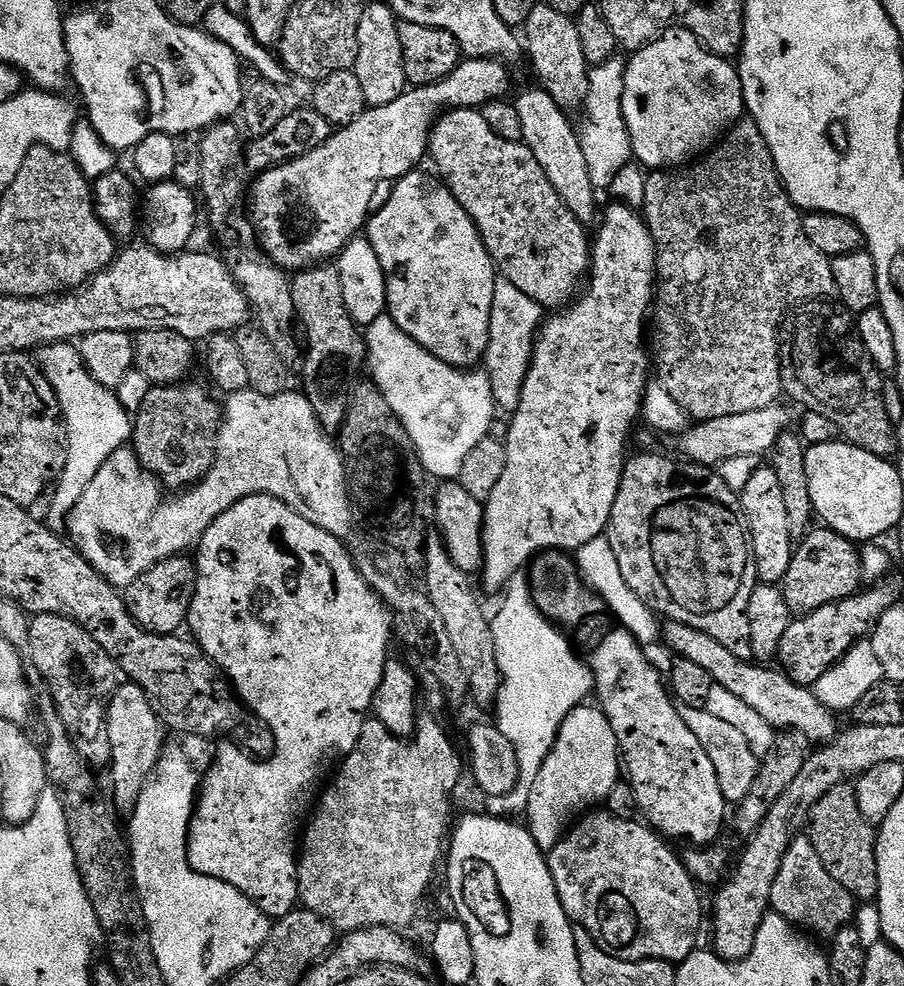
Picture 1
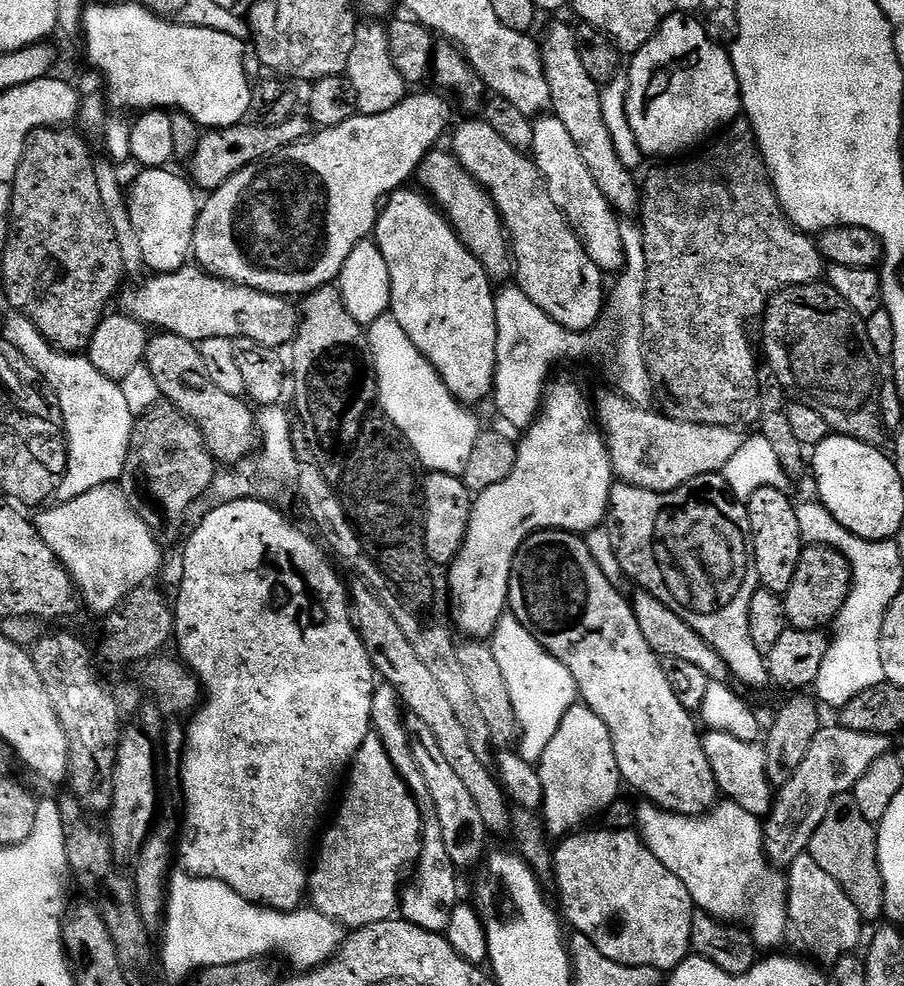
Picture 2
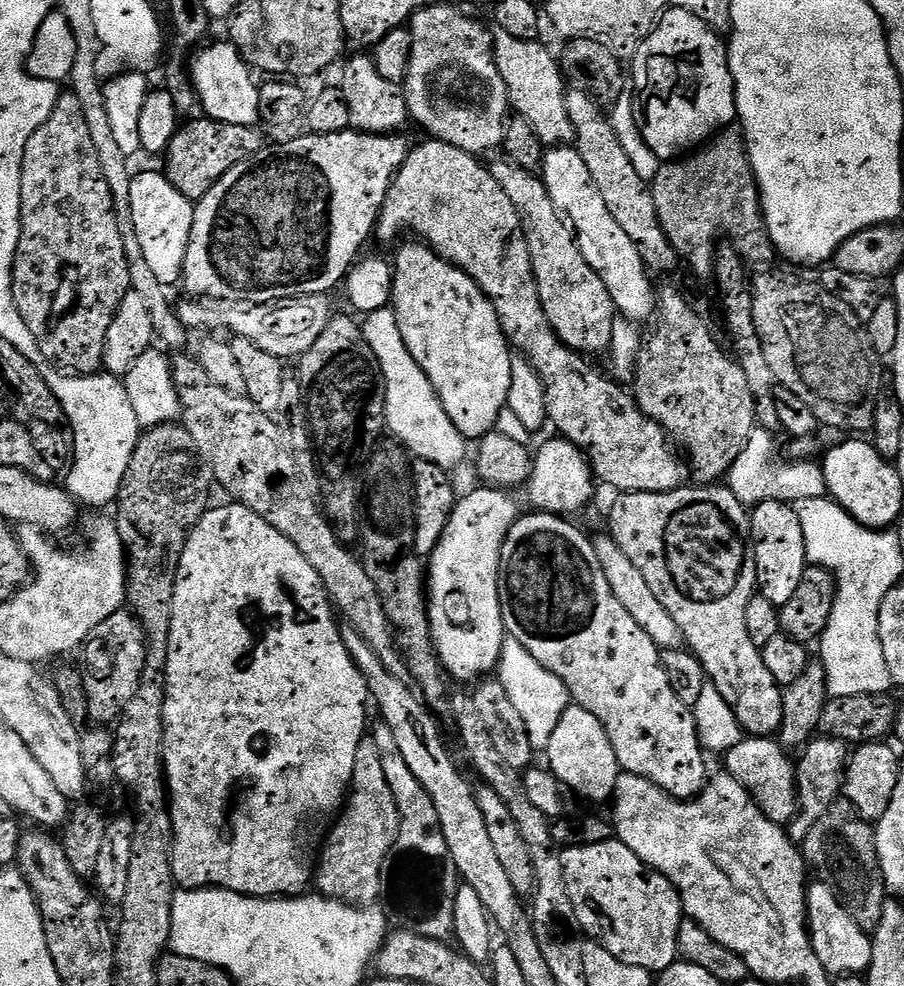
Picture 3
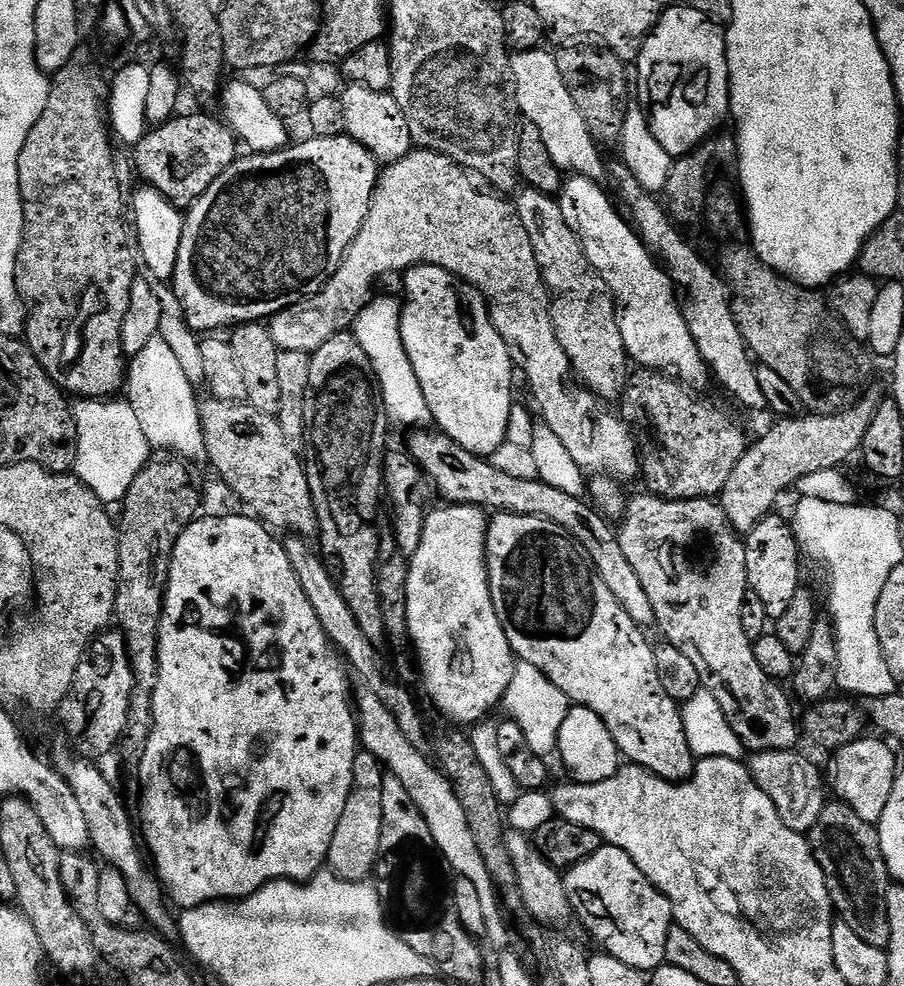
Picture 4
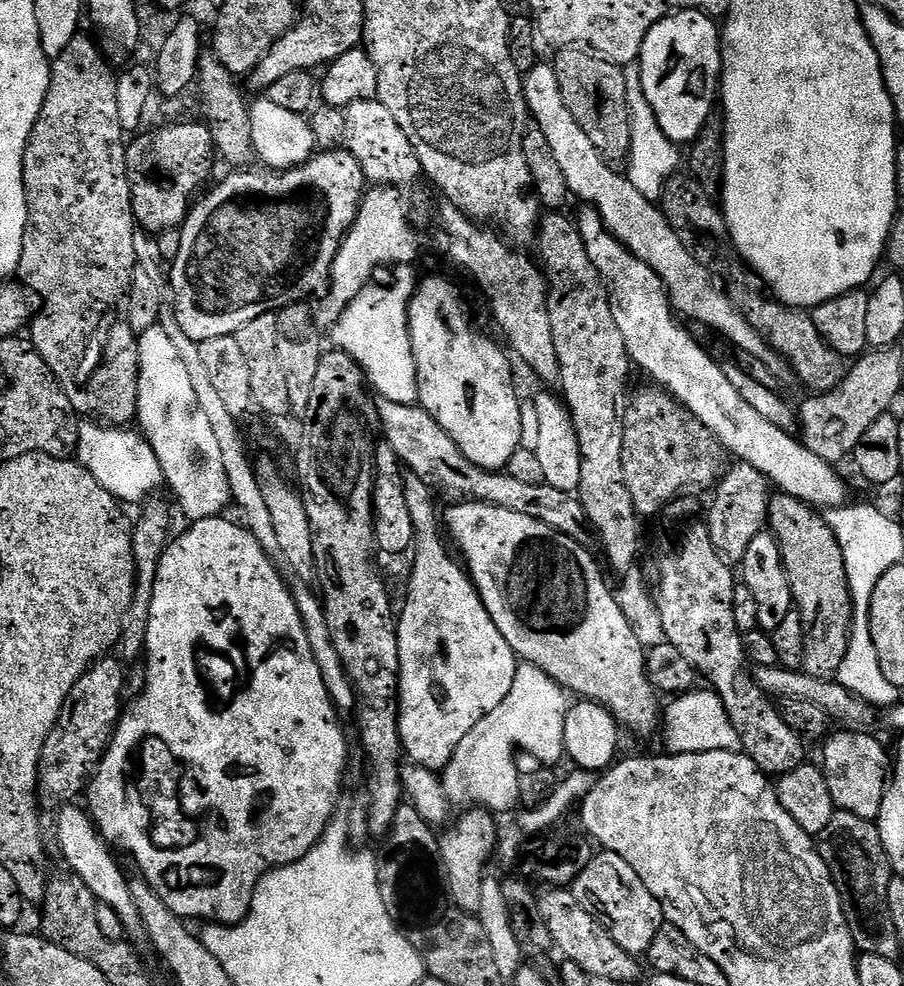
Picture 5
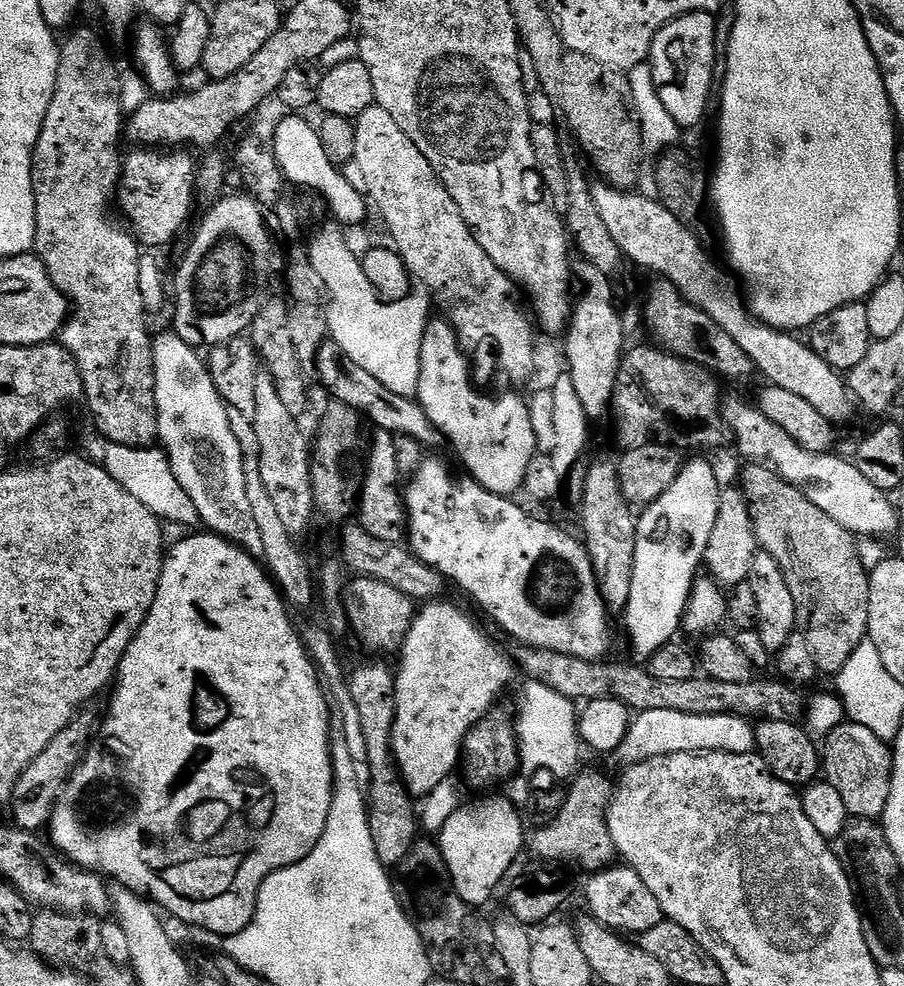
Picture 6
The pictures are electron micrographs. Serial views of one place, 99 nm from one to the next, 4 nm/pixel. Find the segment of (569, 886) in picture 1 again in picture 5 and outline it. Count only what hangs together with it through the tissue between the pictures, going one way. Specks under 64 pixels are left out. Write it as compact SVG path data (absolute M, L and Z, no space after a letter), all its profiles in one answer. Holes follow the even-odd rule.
M601 851L599 854L593 855L590 866L586 866L586 870L582 870L580 877L570 885L570 890L574 894L574 898L578 898L578 902L586 910L586 914L594 914L594 918L599 920L607 918L604 920L606 930L612 935L614 942L618 942L618 946L622 946L622 950L640 958L648 953L654 942L654 934L658 927L658 921L656 921L656 916L658 920L658 905L656 899L650 894L650 890L636 886L633 887L632 892L632 912L636 915L636 920L631 920L628 916L620 916L623 914L624 908L620 905L620 892L616 889L616 883L619 880L631 881L632 879L632 867L622 858L618 858L618 854Z

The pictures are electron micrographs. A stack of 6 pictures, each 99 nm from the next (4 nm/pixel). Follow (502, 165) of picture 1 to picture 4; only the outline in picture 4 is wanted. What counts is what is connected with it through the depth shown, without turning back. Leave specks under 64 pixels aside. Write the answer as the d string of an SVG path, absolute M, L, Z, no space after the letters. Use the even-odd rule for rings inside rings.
M524 186L515 193L514 203L516 213L522 218L522 226L526 226L526 234L530 234L530 242L534 246L534 254L538 258L540 273L544 279L544 285L548 288L554 334L558 334L558 342L562 342L562 350L566 350L572 368L575 369L576 375L584 387L605 402L619 401L630 375L630 359L623 346L621 331L618 330L615 302L608 292L606 282L591 268L576 232L566 224L559 199Z

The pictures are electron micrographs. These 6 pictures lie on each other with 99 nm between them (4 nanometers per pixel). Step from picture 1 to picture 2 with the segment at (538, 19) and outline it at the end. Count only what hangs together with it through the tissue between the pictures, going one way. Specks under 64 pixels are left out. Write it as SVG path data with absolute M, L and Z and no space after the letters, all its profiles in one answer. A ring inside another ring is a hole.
M552 24L539 41L540 57L546 74L546 82L550 86L550 108L554 115L566 126L571 140L578 146L590 174L602 190L606 202L613 212L624 218L632 218L640 211L642 188L635 180L633 169L627 168L614 150L614 142L610 132L606 130L606 120L602 118L601 85L590 74L586 74L586 66L582 66L581 47L576 44L576 36L568 24Z

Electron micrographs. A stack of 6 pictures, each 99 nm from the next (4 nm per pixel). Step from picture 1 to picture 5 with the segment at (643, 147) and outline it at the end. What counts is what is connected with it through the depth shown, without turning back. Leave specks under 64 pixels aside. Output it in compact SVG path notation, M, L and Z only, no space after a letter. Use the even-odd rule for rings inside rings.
M681 10L664 17L646 34L638 61L638 78L647 101L658 118L658 126L670 142L691 145L706 118L718 104L721 91L722 32L717 21L699 10Z

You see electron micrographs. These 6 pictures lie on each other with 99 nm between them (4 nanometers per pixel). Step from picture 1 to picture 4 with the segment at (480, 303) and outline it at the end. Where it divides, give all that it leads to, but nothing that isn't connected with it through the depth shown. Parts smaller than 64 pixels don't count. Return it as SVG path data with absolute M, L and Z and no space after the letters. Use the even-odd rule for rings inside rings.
M419 264L403 273L402 280L404 292L408 295L403 297L400 305L402 346L414 366L414 374L418 374L418 386L422 386L422 394L426 394L431 423L458 446L476 456L490 458L508 438L508 423L514 405L514 365L506 350L506 342L502 342L502 334L494 330L488 316L488 305L476 289L438 266Z

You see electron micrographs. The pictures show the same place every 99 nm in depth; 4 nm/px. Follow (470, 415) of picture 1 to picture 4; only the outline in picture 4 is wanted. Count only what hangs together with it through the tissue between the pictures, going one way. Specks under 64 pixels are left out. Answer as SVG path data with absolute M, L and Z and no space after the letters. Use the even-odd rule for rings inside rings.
M388 296L382 297L381 300L373 299L365 304L356 319L354 335L374 366L389 421L393 425L405 424L408 430L412 430L417 426L427 425L432 415L426 406L426 394L422 394L422 386L418 386L418 374L414 374L414 366L402 346L400 305L399 299L391 300Z

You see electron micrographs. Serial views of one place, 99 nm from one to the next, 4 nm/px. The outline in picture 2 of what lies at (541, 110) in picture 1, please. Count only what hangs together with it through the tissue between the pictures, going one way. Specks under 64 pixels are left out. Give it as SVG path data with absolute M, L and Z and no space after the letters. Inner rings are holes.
M544 114L533 121L532 128L533 146L530 154L547 182L550 198L566 216L590 260L606 274L619 273L624 267L621 221L606 202L602 190L598 189L566 126L554 114Z

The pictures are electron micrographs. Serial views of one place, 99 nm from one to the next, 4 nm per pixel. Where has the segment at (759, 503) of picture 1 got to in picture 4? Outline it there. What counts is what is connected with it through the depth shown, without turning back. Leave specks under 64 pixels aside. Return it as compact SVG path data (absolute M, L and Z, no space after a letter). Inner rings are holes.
M769 514L761 518L752 532L747 533L744 549L746 550L746 574L751 592L758 594L762 606L766 606L769 621L782 618L788 609L794 594L802 586L800 580L800 560L802 549L792 532L791 523L787 519Z

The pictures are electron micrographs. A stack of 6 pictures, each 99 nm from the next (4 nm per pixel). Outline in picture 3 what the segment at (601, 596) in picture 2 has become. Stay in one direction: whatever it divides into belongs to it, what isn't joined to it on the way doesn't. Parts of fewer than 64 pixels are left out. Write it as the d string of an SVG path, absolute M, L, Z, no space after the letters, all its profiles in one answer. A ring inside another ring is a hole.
M536 510L531 514L533 516L521 515L514 522L514 526L510 526L500 551L502 569L500 605L502 606L505 633L511 639L522 642L522 646L526 646L526 650L530 654L534 654L534 658L538 658L538 662L542 662L542 666L546 666L546 670L550 670L563 682L573 705L586 709L590 714L594 714L595 718L598 718L602 729L610 740L610 745L614 748L617 762L624 772L638 774L642 778L654 782L654 786L658 786L663 792L669 792L676 800L691 800L693 796L698 796L710 779L710 771L708 772L707 766L704 765L706 752L700 746L700 735L695 728L693 709L686 707L678 699L678 694L674 694L674 686L670 686L670 678L666 678L666 670L660 665L661 649L656 648L654 642L650 642L646 630L642 630L642 626L638 626L638 622L634 622L634 618L630 618L630 614L626 614L622 602L618 602L618 598L614 598L614 590L610 590L610 582L606 582L606 574L602 574L602 566L598 566L598 554L594 550L589 533L576 524L575 528L568 521L571 519L561 518L551 512Z

